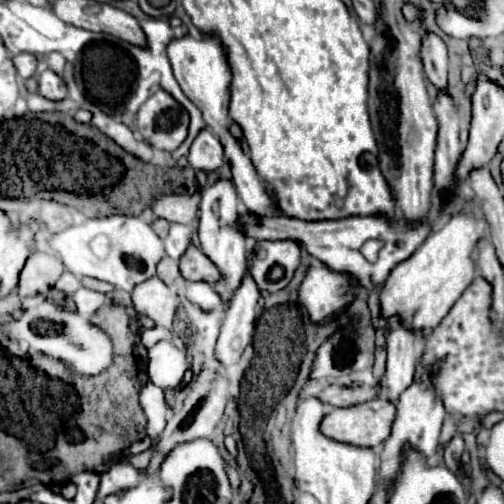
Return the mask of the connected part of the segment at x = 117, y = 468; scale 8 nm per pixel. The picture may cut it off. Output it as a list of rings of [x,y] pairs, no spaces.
[[[116,463],[100,475],[102,487],[98,487],[98,497],[106,499],[108,495],[116,495],[120,491],[132,489],[138,483],[140,483],[140,471],[138,469],[134,469],[130,463]]]

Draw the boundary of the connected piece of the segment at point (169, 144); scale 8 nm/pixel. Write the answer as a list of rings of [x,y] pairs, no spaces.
[[[158,89],[138,111],[138,129],[154,149],[174,151],[188,135],[188,111],[164,89]]]

